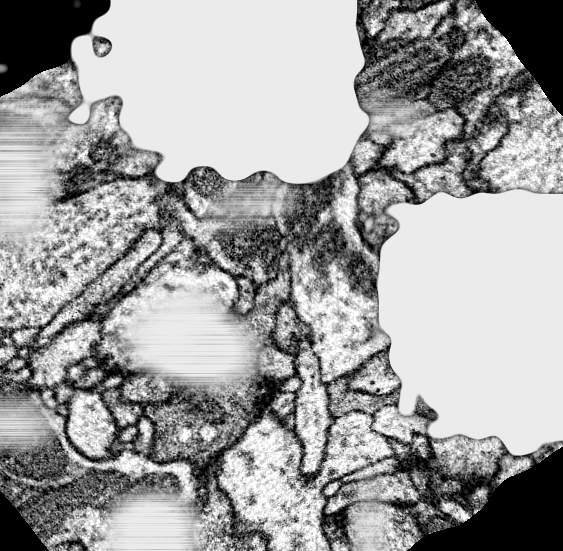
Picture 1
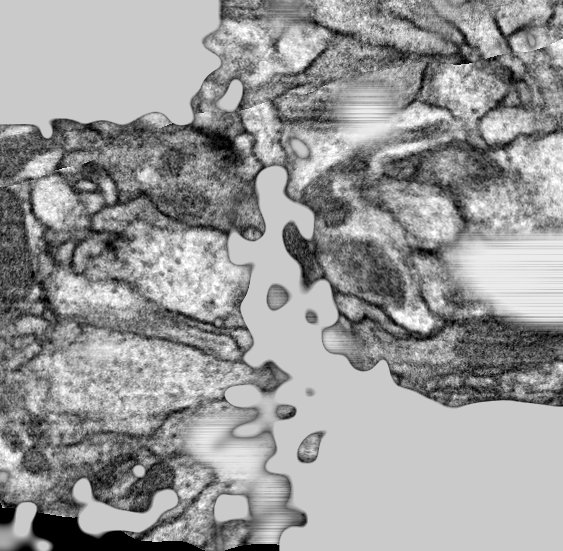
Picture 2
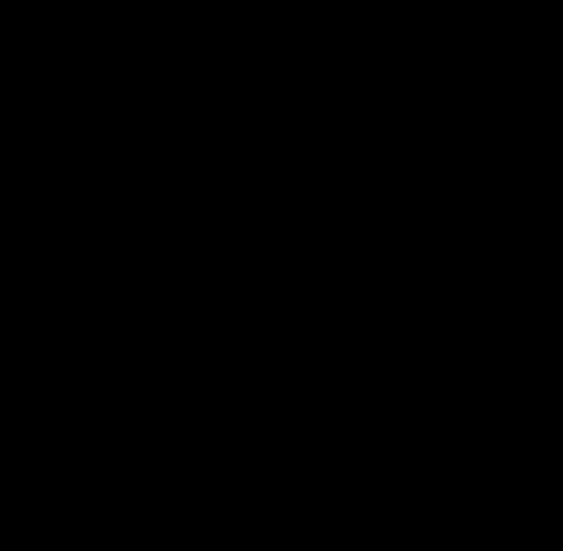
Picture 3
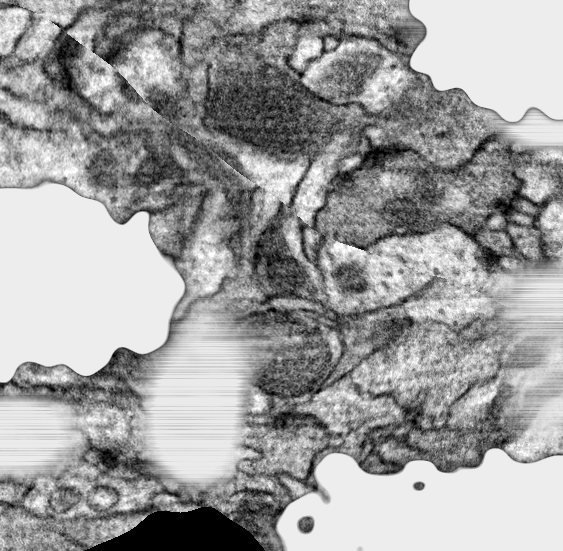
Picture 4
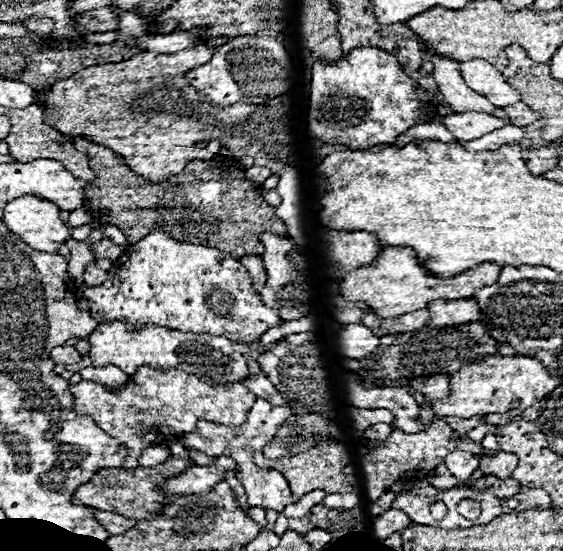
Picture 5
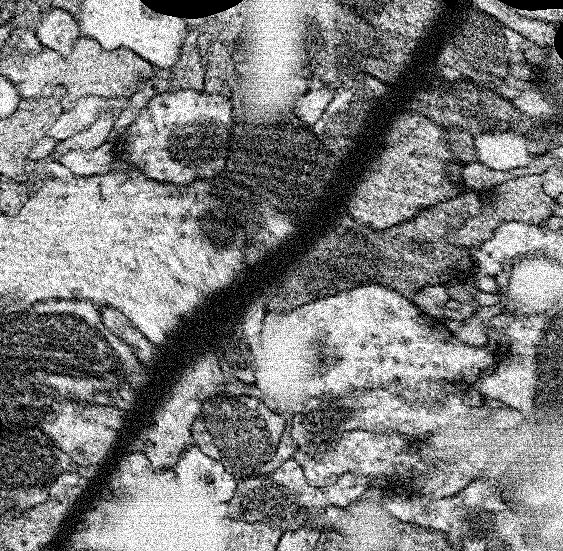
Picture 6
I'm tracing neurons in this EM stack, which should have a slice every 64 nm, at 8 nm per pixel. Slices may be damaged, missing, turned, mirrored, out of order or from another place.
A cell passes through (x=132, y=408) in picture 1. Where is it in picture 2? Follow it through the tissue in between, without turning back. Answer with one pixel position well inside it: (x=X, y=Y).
(x=93, y=201)

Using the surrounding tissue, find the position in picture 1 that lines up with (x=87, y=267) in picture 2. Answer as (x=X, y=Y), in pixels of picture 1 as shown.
(x=77, y=368)

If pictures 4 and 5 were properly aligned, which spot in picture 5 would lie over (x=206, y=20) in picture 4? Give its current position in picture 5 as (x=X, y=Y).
(x=318, y=32)

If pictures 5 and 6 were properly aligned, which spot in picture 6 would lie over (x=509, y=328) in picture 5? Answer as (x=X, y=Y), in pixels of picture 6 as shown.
(x=89, y=372)

